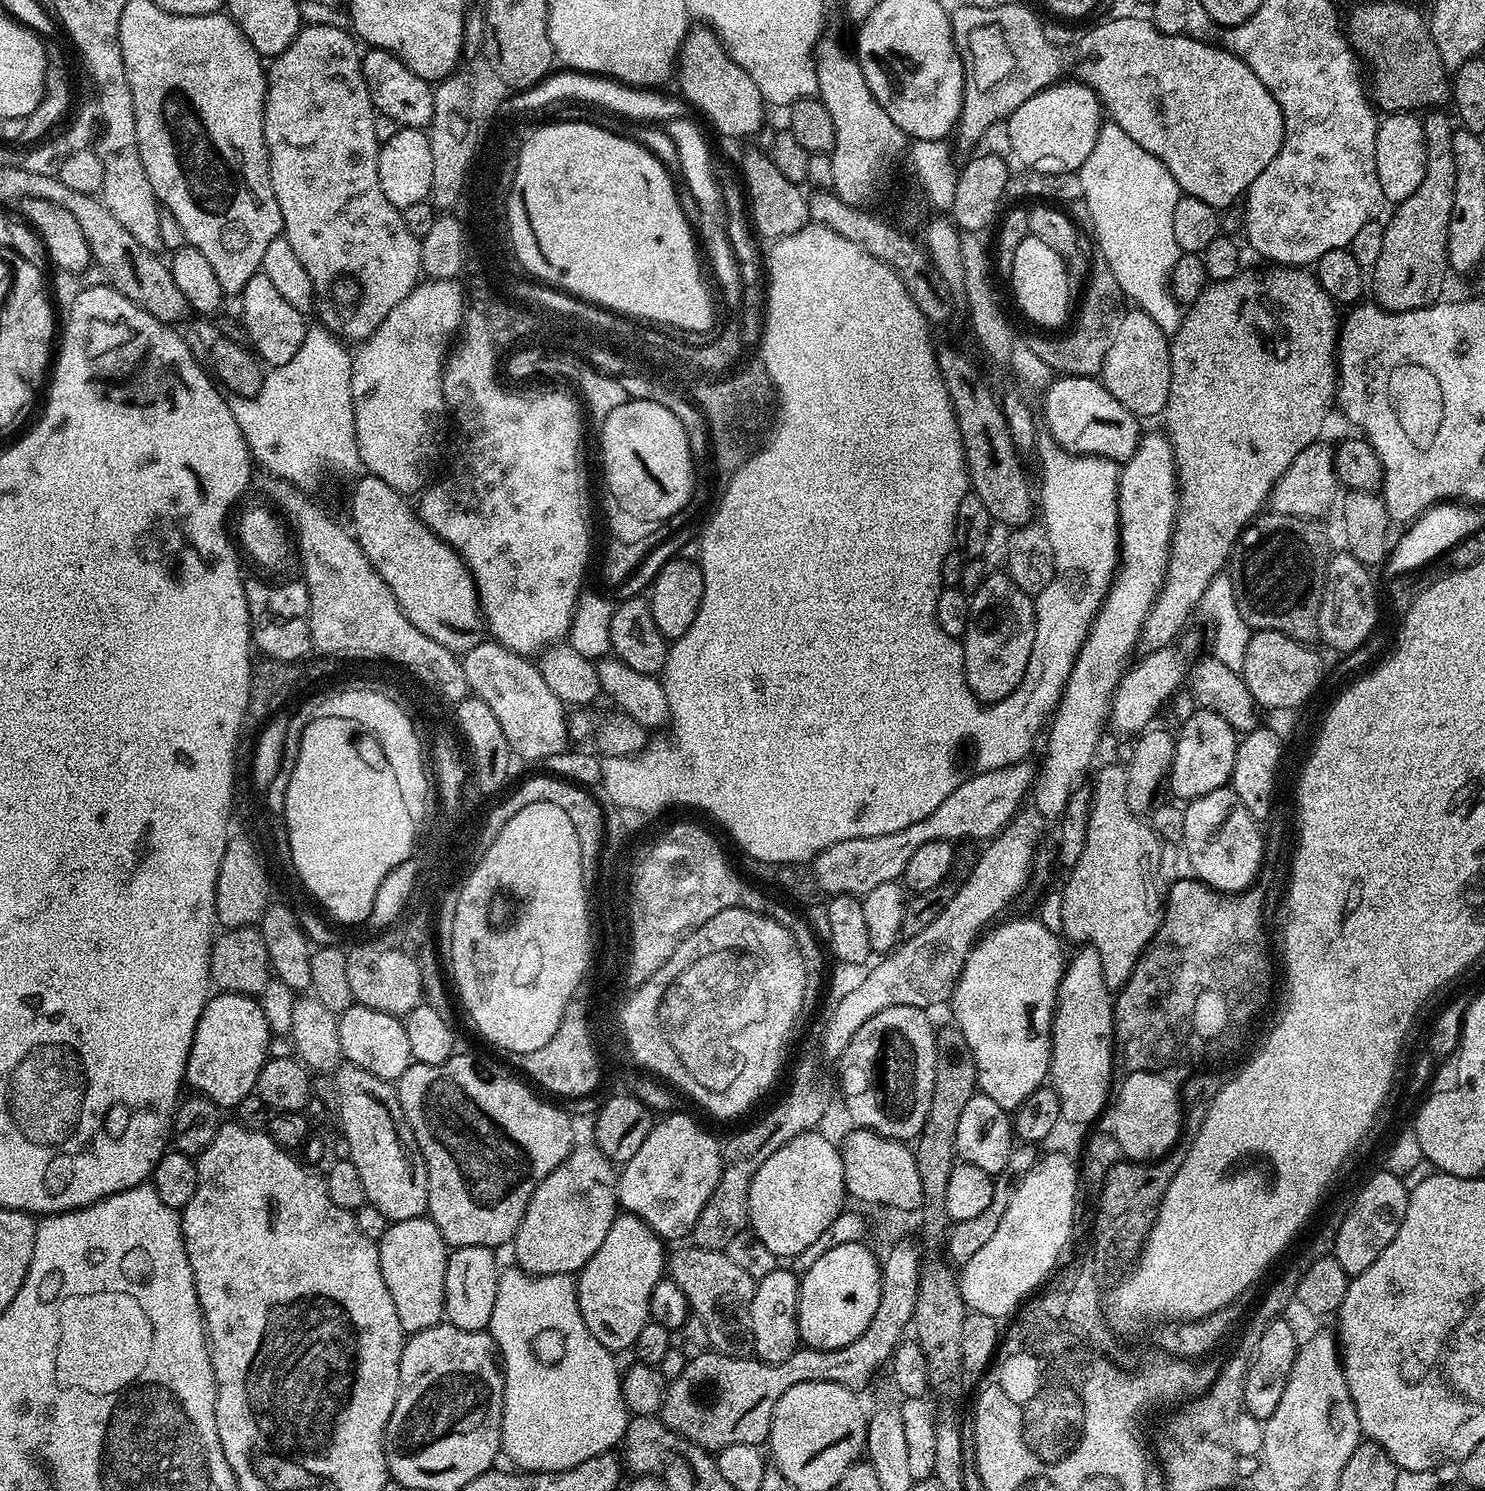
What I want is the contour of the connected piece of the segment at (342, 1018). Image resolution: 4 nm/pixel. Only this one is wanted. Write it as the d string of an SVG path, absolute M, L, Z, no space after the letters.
M353 1003L351 1008L339 1013L338 1019L340 1051L347 1063L362 1066L362 1070L370 1070L370 1074L393 1082L399 1080L401 1074L414 1063L406 1030L397 1017Z

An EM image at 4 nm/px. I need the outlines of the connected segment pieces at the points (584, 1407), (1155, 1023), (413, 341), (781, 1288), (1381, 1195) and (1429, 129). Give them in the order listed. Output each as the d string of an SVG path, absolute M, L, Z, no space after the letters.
M519 1266L503 1269L502 1279L498 1282L498 1290L494 1298L494 1314L490 1314L490 1322L487 1331L492 1333L496 1340L498 1355L502 1361L504 1374L504 1417L502 1418L502 1434L500 1443L503 1455L509 1456L517 1469L525 1473L534 1472L566 1472L569 1468L578 1466L598 1454L615 1449L624 1439L624 1432L628 1428L630 1413L626 1402L622 1398L622 1386L620 1385L621 1369L616 1369L617 1357L594 1334L590 1334L590 1326L582 1318L582 1310L578 1306L578 1294L576 1293L576 1280L568 1274L550 1274L549 1276L533 1276L531 1272L524 1271Z
M1195 878L1176 880L1172 888L1170 884L1167 889L1164 917L1154 938L1138 958L1131 978L1115 993L1112 1017L1116 1027L1116 1041L1120 1043L1120 1052L1124 1052L1124 1060L1128 1060L1128 1068L1160 1068L1160 1064L1168 1064L1168 1060L1196 1060L1196 1056L1212 1056L1212 1052L1220 1052L1220 1048L1235 1049L1248 1023L1259 1014L1260 1007L1267 1002L1271 992L1272 960L1268 957L1268 940L1264 937L1264 892L1260 886L1245 888L1243 892L1219 892Z
M431 278L417 284L411 294L406 298L402 298L402 302L398 302L398 306L394 306L394 310L390 310L390 314L386 314L382 326L378 326L378 330L374 330L374 334L357 347L360 349L355 349L352 357L350 394L352 395L352 405L354 406L354 426L356 427L356 441L360 447L361 465L371 475L382 478L382 482L386 482L386 486L390 486L401 494L409 494L408 492L416 491L416 493L419 493L429 483L428 467L431 466L432 455L436 452L436 423L439 422L440 415L445 415L446 412L444 403L444 361L449 355L450 345L453 343L454 337L462 328L462 325L456 321L456 314L440 314L438 312L438 300L440 300L440 292L438 290L440 288L436 286L436 280Z
M778 1266L770 1274L756 1280L754 1302L750 1302L748 1318L750 1336L756 1347L755 1359L764 1364L781 1364L801 1347L798 1330L798 1298L800 1297L800 1276L791 1267Z
M1376 1170L1371 1174L1373 1176L1361 1186L1356 1201L1349 1206L1344 1221L1336 1228L1334 1255L1350 1278L1362 1274L1362 1270L1366 1270L1366 1266L1370 1266L1370 1262L1374 1262L1378 1254L1394 1242L1398 1226L1402 1226L1402 1218L1406 1218L1409 1185L1386 1170Z
M1432 110L1423 117L1424 137L1426 138L1426 178L1402 203L1395 205L1392 221L1384 224L1382 252L1375 267L1370 272L1370 292L1373 292L1375 303L1390 312L1409 312L1415 308L1431 308L1441 299L1444 292L1444 279L1450 276L1448 266L1448 227L1450 214L1454 206L1454 182L1456 167L1454 166L1454 150L1452 134L1454 120L1444 110Z

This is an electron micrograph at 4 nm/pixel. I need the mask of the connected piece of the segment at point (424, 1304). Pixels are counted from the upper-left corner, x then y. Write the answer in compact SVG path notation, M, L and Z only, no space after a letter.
M419 1216L389 1223L386 1234L378 1242L378 1247L382 1266L382 1282L386 1282L386 1290L390 1290L390 1299L394 1302L394 1310L398 1310L398 1322L404 1333L421 1332L441 1323L445 1319L444 1287L446 1286L446 1266L450 1248L444 1243L435 1222L430 1218Z

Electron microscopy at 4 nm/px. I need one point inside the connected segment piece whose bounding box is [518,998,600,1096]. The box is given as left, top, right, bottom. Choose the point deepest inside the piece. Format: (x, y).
(565, 1066)

